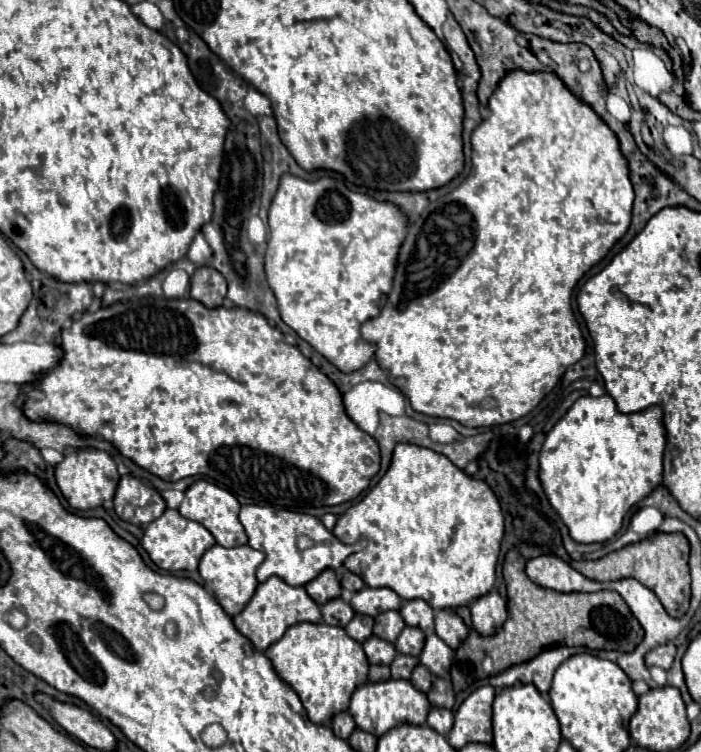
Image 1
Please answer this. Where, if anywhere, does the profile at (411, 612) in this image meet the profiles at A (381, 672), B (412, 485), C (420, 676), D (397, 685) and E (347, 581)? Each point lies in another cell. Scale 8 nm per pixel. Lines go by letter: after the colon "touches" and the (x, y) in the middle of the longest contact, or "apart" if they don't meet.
A: apart
B: touches (422, 600)
C: apart
D: apart
E: apart

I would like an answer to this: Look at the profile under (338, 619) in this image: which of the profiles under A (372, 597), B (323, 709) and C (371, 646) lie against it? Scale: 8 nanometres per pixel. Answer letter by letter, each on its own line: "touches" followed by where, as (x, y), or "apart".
A: touches (352, 608)
B: touches (333, 625)
C: apart

